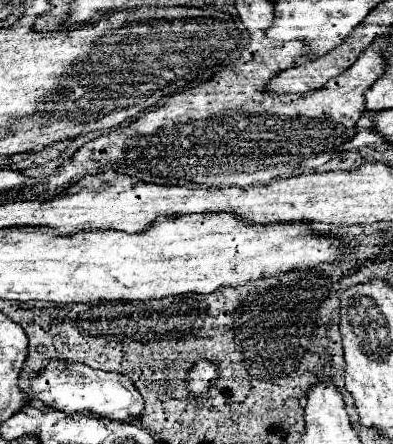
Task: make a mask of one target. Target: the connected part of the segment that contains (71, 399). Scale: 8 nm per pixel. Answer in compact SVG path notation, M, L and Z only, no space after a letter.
M58 359L46 361L46 367L30 377L30 395L38 397L46 407L52 407L68 415L86 411L92 415L110 417L114 421L134 421L142 415L142 407L144 407L142 395L126 375L92 369L76 361L72 363Z

